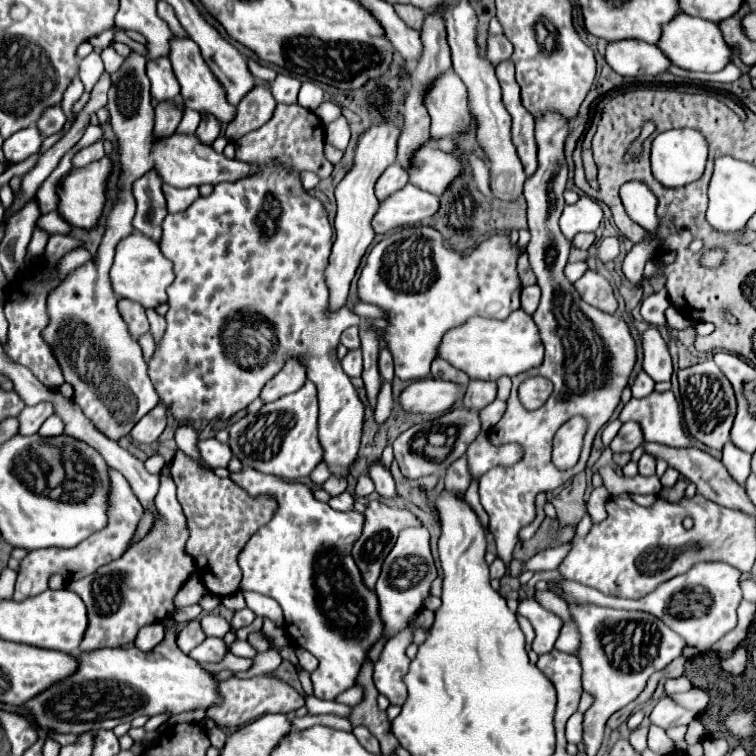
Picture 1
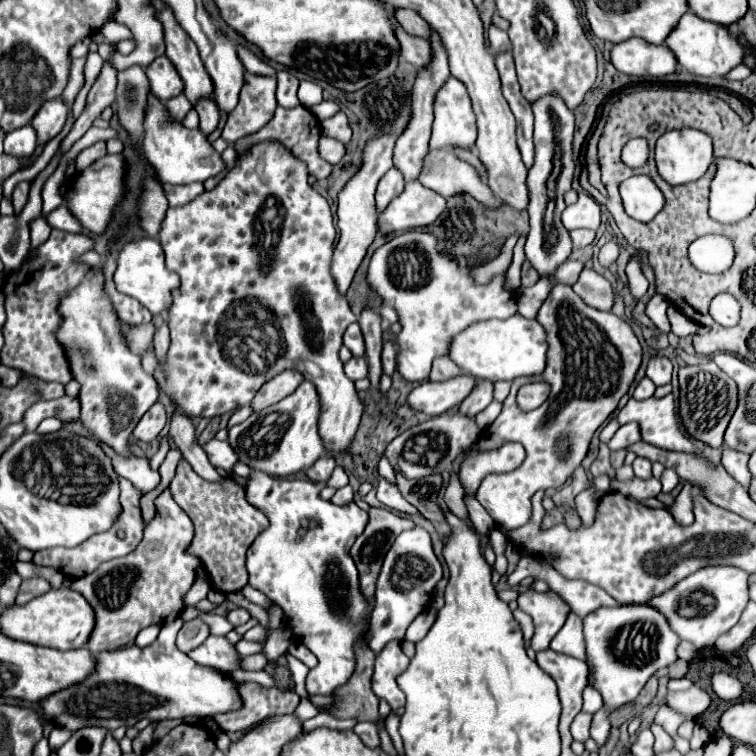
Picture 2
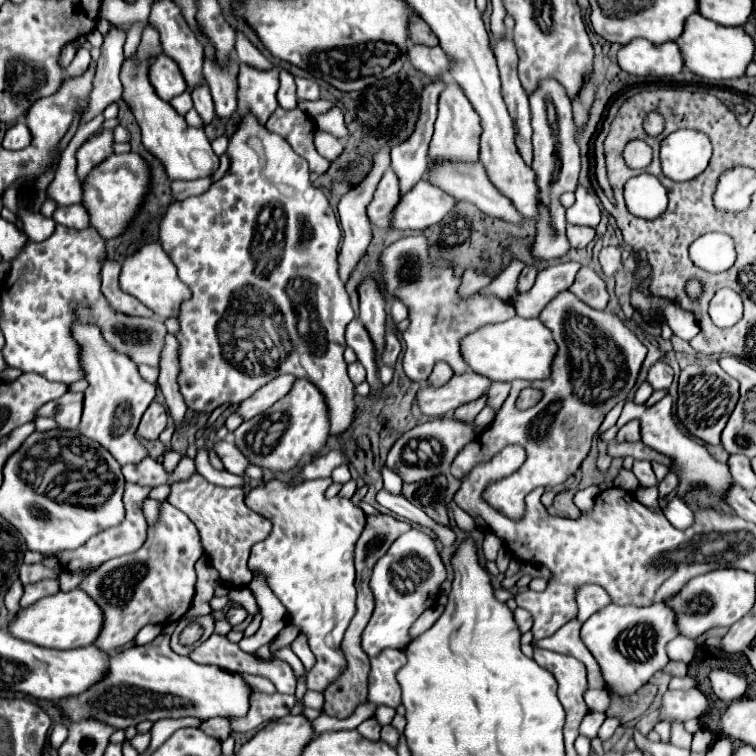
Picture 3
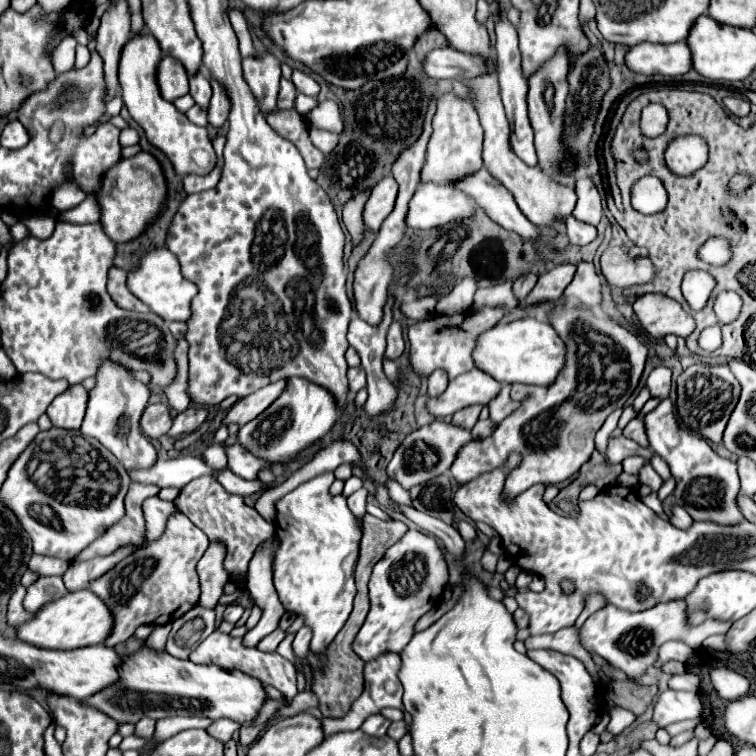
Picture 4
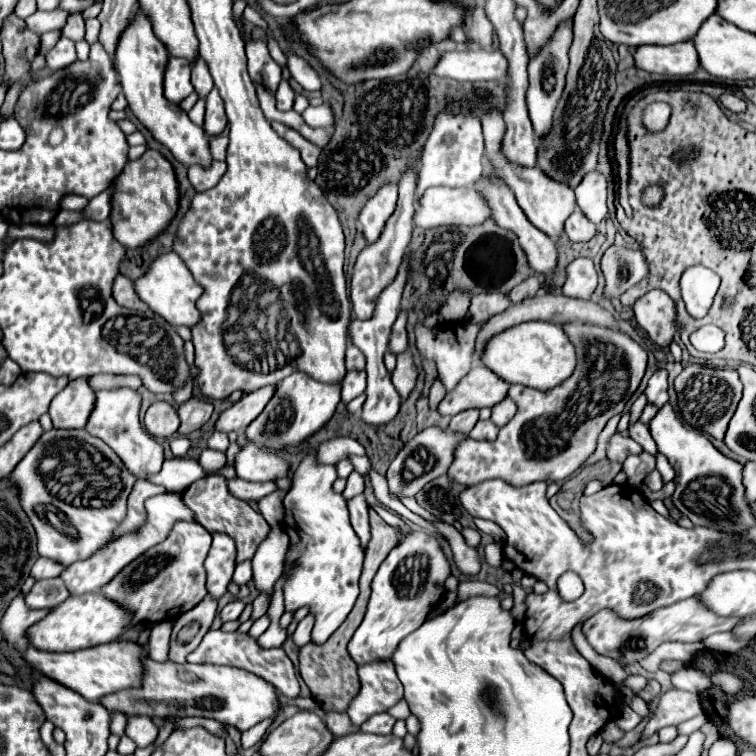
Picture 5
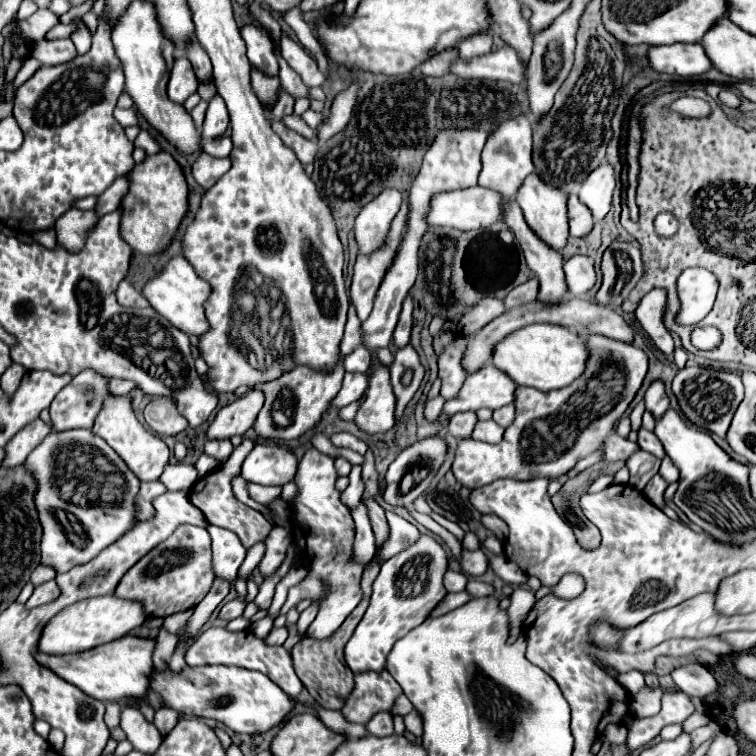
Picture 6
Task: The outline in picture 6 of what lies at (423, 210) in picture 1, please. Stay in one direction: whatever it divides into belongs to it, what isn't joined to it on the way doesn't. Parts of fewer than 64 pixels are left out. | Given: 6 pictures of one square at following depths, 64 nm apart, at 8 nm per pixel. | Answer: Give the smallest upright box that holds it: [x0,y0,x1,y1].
[426,186,502,230]

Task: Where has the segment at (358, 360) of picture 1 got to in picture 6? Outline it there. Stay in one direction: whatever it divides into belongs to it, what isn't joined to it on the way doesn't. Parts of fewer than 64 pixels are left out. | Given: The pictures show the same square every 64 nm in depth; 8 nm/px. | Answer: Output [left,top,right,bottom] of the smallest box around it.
[332,372,368,408]

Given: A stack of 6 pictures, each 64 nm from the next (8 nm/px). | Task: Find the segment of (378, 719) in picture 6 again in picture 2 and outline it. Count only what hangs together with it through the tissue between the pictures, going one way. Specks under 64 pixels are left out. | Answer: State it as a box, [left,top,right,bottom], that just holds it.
[354,722,380,748]

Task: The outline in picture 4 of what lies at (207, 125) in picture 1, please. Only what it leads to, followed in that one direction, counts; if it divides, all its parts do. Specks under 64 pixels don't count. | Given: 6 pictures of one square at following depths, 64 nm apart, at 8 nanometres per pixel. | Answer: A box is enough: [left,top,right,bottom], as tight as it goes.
[190,72,212,110]

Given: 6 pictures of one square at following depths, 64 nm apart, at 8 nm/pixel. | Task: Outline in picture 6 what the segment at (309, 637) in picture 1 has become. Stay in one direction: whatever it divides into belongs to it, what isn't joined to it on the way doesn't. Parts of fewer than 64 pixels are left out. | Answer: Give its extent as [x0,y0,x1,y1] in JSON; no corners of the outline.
[282,448,364,640]

